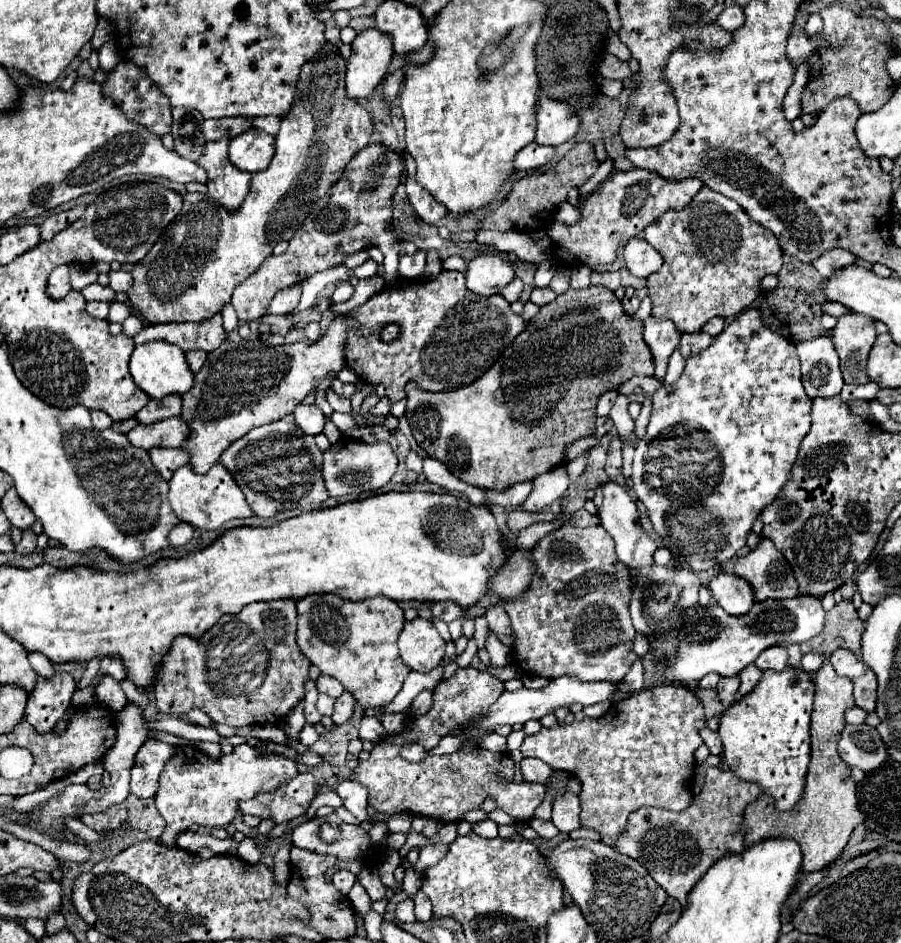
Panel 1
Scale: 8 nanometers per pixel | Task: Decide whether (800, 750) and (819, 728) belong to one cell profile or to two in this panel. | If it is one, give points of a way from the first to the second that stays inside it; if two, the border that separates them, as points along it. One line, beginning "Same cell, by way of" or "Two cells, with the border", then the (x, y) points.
Two cells, with the border (796, 805), (803, 796), (808, 768), (811, 762), (809, 727), (815, 694), (815, 686), (811, 675)

